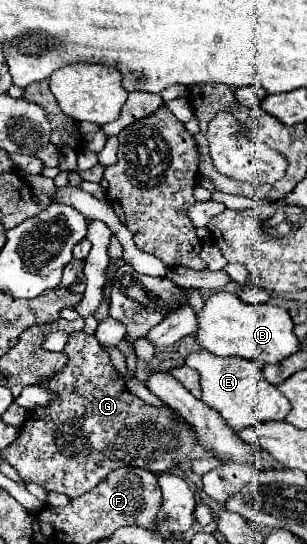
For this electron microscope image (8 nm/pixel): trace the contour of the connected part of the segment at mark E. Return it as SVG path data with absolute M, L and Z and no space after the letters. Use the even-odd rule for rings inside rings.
M195 351L185 361L189 367L197 369L201 375L201 387L203 387L203 401L219 411L219 415L225 419L225 423L233 431L241 431L247 427L255 427L267 421L285 421L287 413L291 411L291 403L287 397L283 397L277 387L269 385L263 375L263 363L241 359L241 357L217 357L207 351Z

